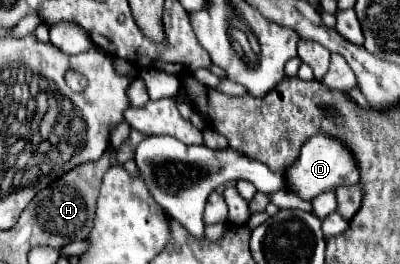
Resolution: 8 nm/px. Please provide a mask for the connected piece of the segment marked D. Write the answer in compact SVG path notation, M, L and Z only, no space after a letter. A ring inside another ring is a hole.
M324 134L312 136L298 156L298 160L284 172L288 190L300 196L302 200L312 200L326 190L336 190L340 184L358 184L358 168L354 168L354 158L350 158L350 150L342 146L338 140L332 140Z

